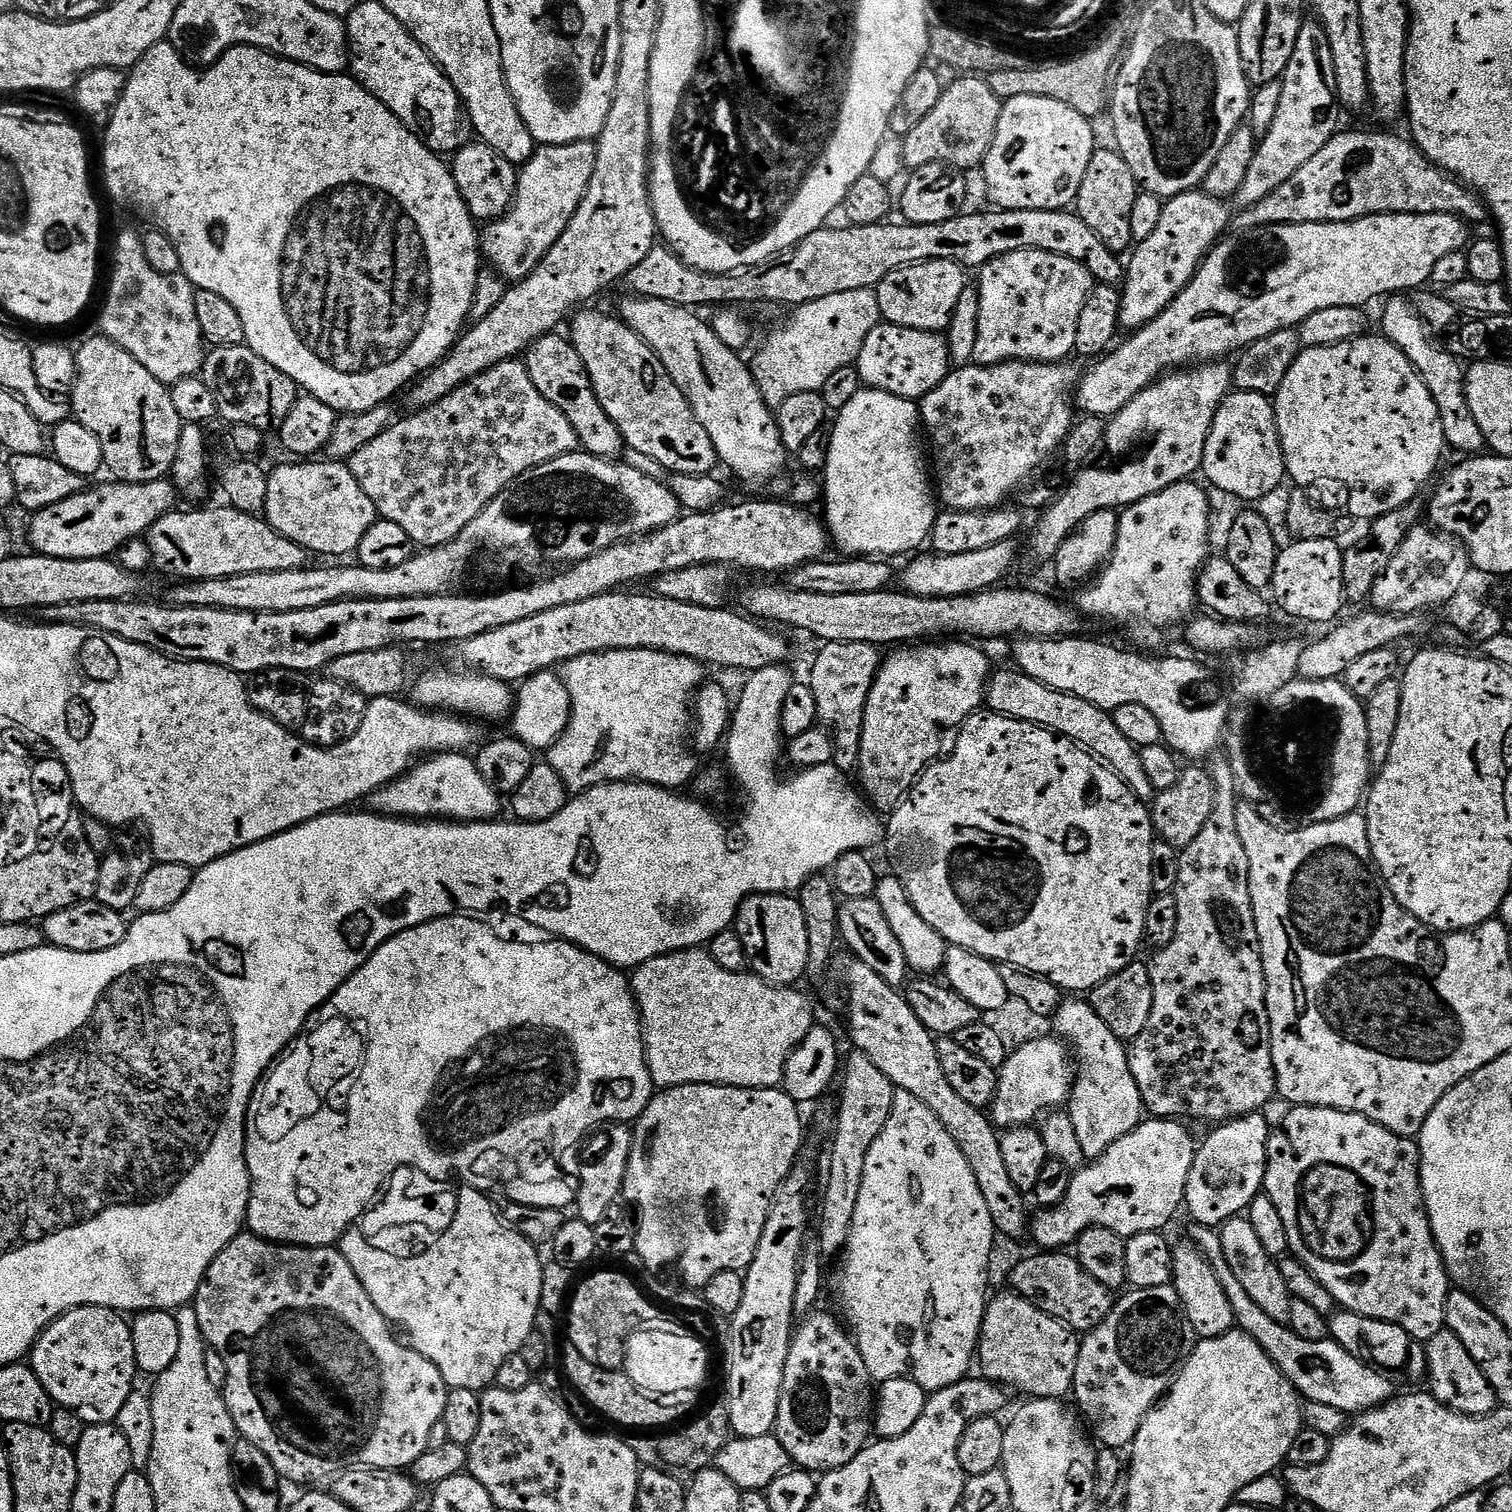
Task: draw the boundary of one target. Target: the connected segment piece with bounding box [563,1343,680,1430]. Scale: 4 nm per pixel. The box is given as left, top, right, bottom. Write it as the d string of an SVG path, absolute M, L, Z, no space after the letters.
M565 1343L564 1372L570 1383L576 1387L576 1392L596 1412L601 1412L608 1420L621 1424L628 1430L664 1430L675 1425L680 1416L680 1408L676 1402L665 1402L655 1395L643 1392L639 1386L620 1370L606 1370L594 1366L594 1362L586 1362L582 1354L573 1344Z

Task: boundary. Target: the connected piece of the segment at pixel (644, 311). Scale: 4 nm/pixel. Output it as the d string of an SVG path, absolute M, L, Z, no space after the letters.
M628 294L620 304L620 312L624 323L652 347L662 366L666 366L666 374L670 374L678 390L682 390L698 422L702 422L706 434L710 434L710 442L714 442L719 463L725 464L740 480L774 479L783 470L784 463L790 459L790 453L780 437L773 409L762 398L752 377L751 367L740 357L743 355L727 348L722 338L718 338L711 323L707 319L699 320L696 317L699 315L691 308L682 308L668 300L649 300L647 296Z

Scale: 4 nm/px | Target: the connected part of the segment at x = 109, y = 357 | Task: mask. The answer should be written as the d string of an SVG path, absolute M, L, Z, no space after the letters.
M96 334L93 340L75 349L76 384L70 393L70 408L75 419L80 421L98 442L102 442L104 468L112 471L117 481L126 484L141 484L151 480L163 480L171 473L172 463L178 454L178 442L182 421L174 402L169 385L163 384L142 362L138 362L126 350L103 334Z

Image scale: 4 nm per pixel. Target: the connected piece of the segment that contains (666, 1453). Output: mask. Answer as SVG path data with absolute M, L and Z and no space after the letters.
M724 1402L710 1405L697 1420L690 1421L685 1428L679 1428L664 1430L659 1434L632 1434L627 1437L628 1445L644 1468L657 1468L674 1478L687 1481L704 1469L713 1467L716 1456L728 1445L733 1435L728 1406Z

